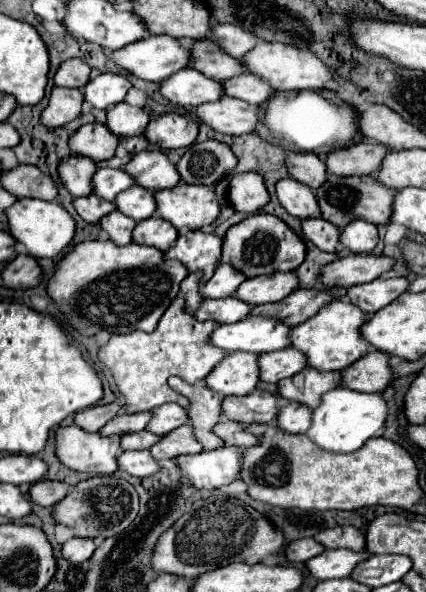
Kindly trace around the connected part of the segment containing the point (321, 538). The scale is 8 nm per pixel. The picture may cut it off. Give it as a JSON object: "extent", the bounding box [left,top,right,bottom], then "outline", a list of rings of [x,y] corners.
{"extent":[314,524,366,552],"outline":[[[350,524],[322,530],[314,538],[326,548],[348,548],[356,552],[366,550],[366,536],[356,526],[350,526]]]}

